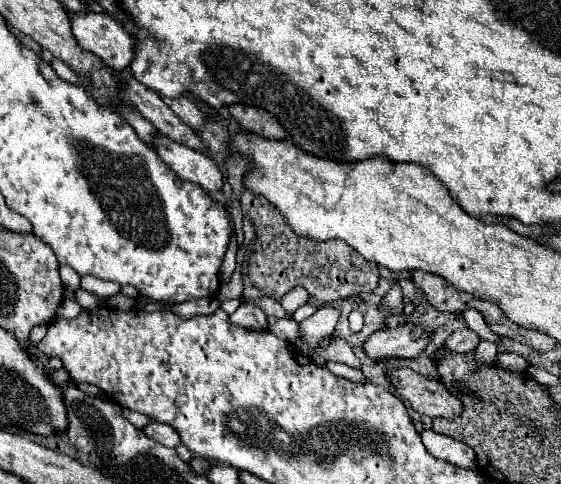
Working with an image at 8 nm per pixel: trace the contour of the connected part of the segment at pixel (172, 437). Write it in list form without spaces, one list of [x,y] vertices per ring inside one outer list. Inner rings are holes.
[[[151,422],[145,428],[141,428],[145,432],[145,436],[157,440],[163,446],[175,448],[179,444],[179,434],[169,426],[169,424],[159,424],[159,422]]]

